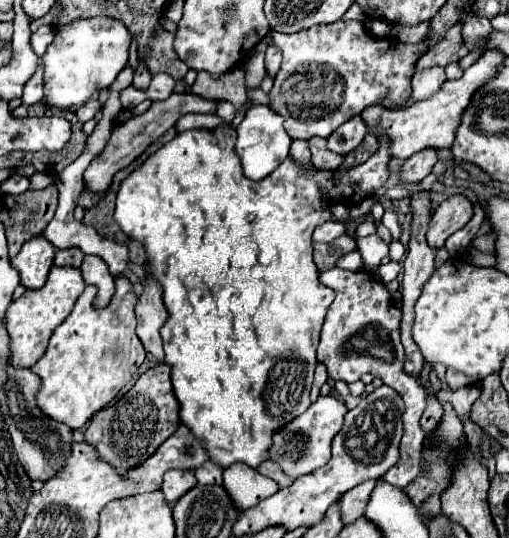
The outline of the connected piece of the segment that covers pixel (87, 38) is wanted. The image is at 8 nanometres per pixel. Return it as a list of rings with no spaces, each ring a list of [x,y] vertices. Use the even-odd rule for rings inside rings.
[[[93,17],[93,19],[81,19],[71,25],[65,25],[61,31],[57,31],[55,41],[49,45],[43,63],[45,63],[45,103],[49,107],[57,109],[77,109],[85,101],[89,101],[97,91],[109,87],[115,77],[125,69],[129,59],[129,45],[131,35],[127,27],[111,17]]]

